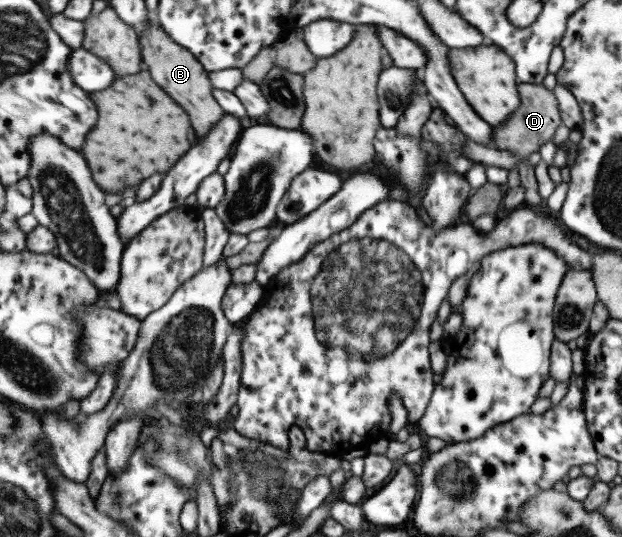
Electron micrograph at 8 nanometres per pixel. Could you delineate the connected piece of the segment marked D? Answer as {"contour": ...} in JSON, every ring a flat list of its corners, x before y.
{"contour":[[518,83,517,90,520,100,517,108,501,124,492,127,491,138,492,146,495,149,508,150,514,154,515,158,522,159,531,152,537,151,544,142,551,141,555,128,561,122,561,116,552,91,545,88,541,83]]}

